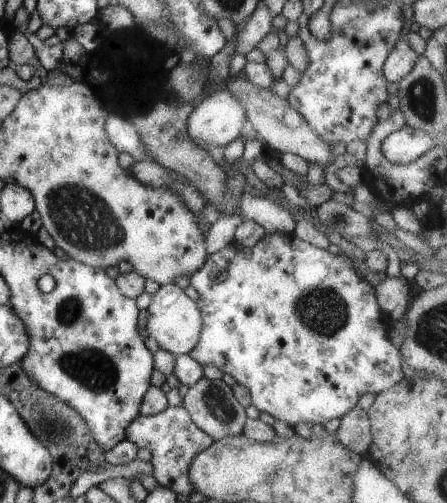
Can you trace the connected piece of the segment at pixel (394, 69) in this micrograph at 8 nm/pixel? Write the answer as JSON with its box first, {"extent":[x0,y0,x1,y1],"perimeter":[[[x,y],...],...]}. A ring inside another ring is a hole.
{"extent":[383,21,419,84],"perimeter":[[[405,21],[400,39],[397,41],[395,48],[385,59],[383,72],[389,83],[397,84],[406,74],[413,70],[419,55],[409,46],[406,36],[409,34],[410,22]]]}

